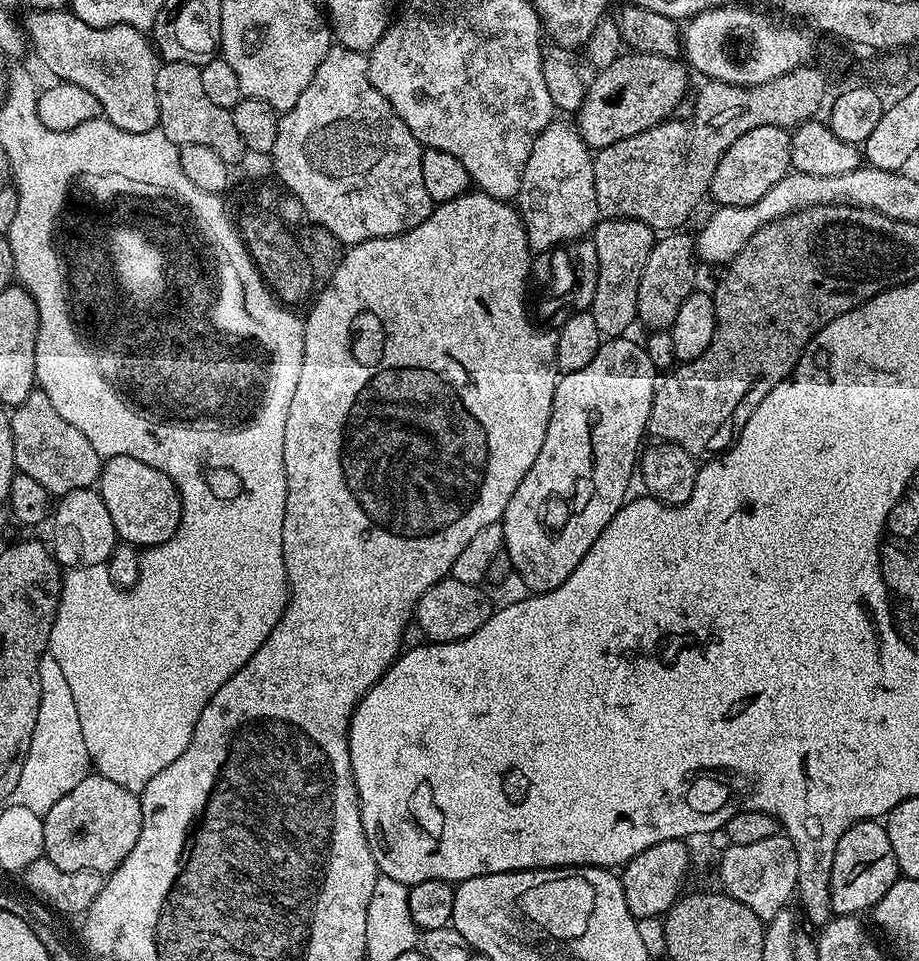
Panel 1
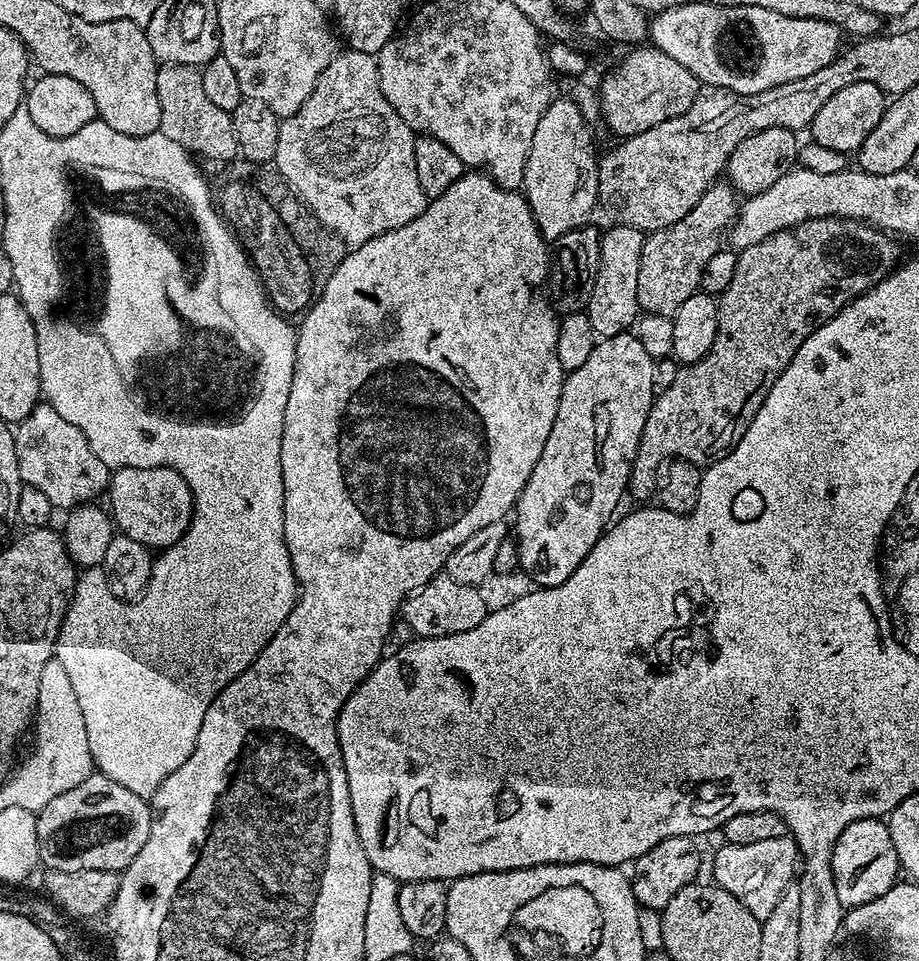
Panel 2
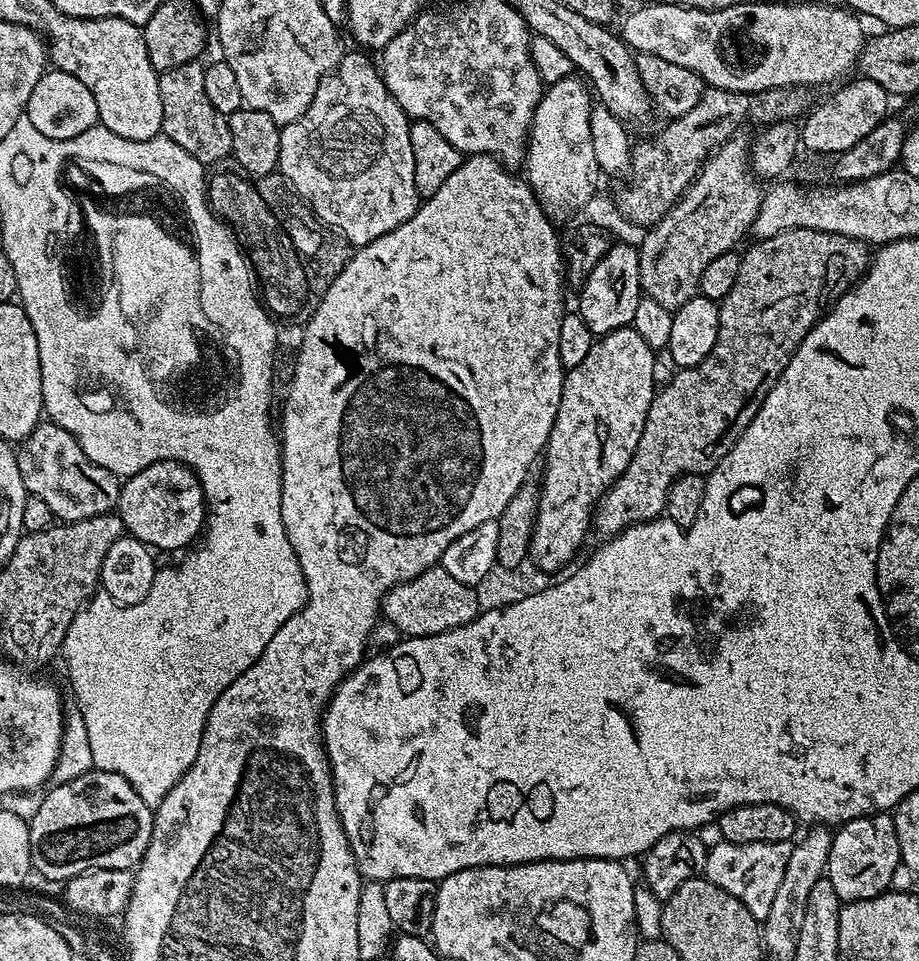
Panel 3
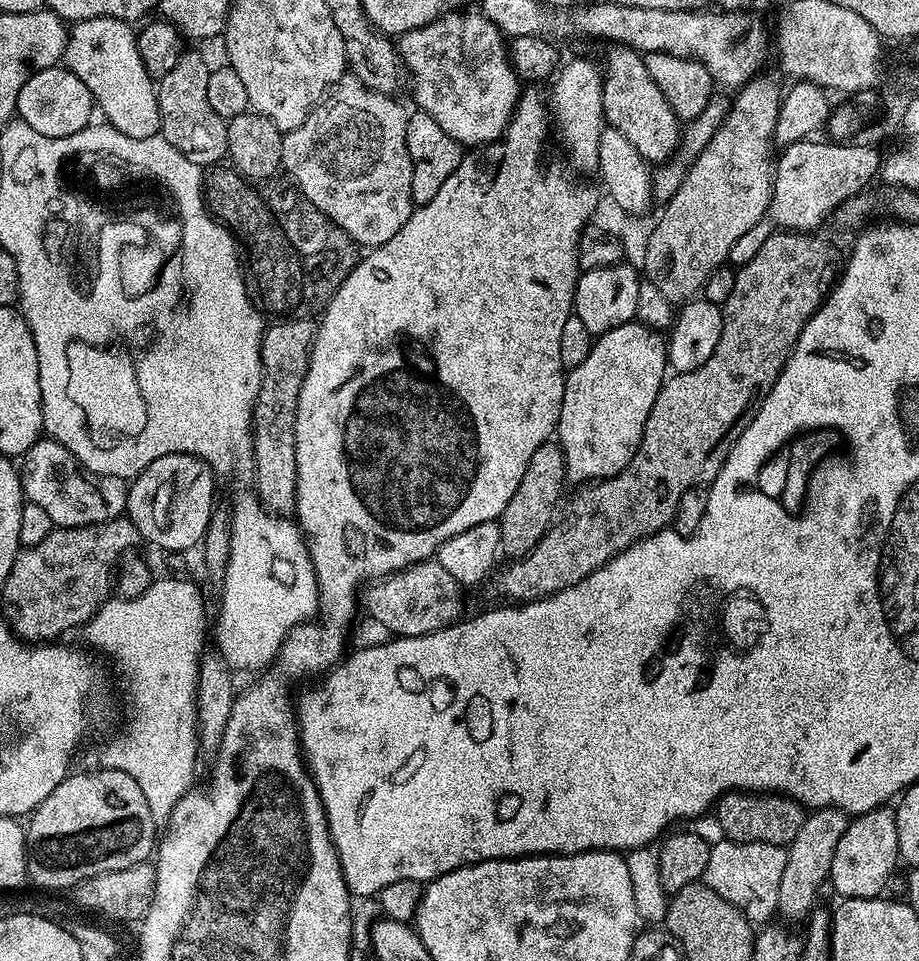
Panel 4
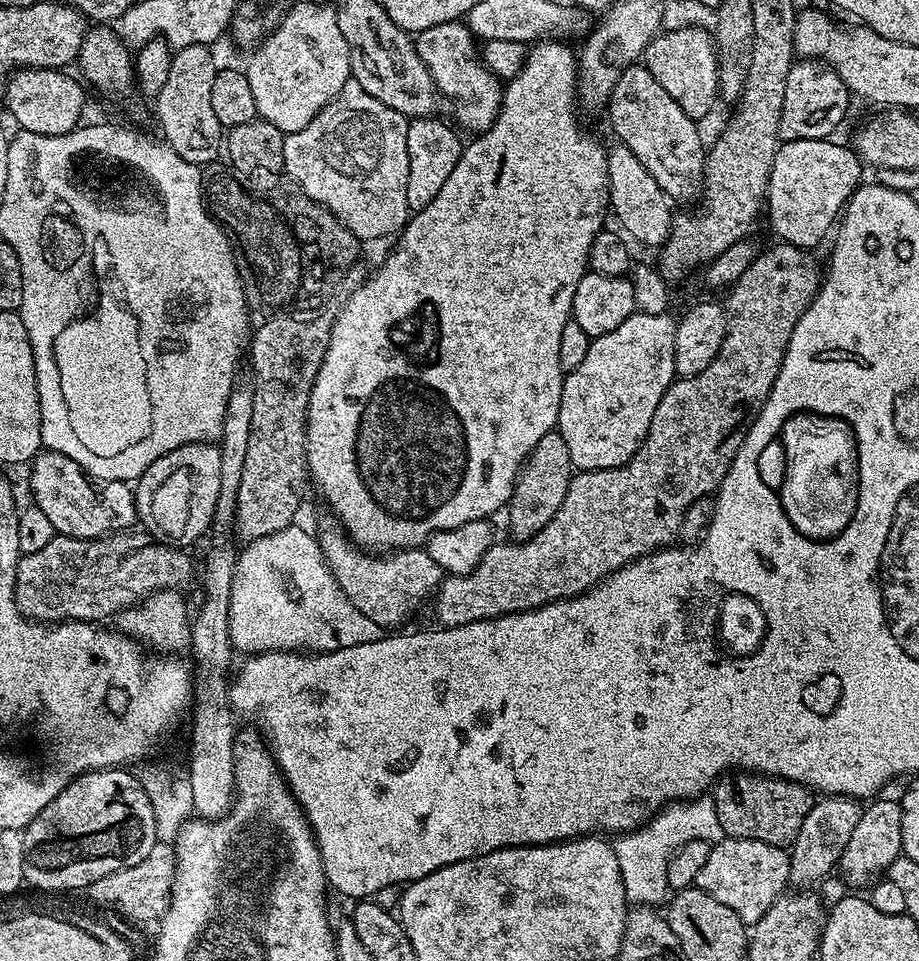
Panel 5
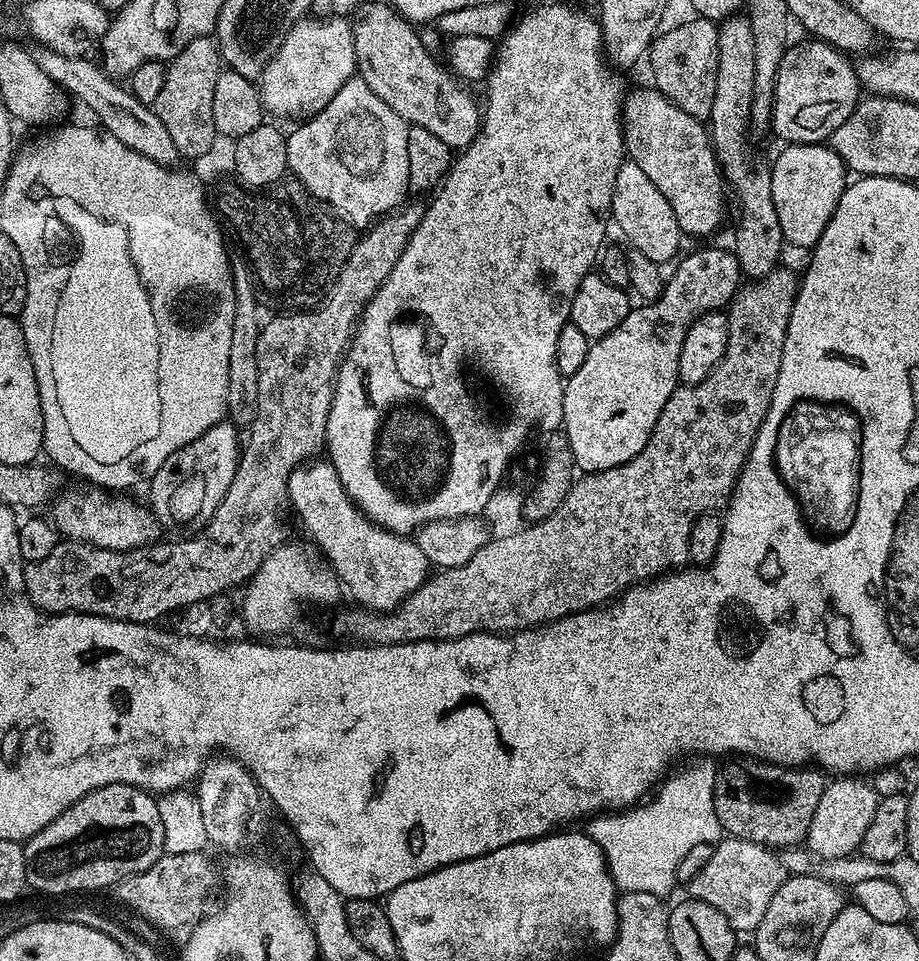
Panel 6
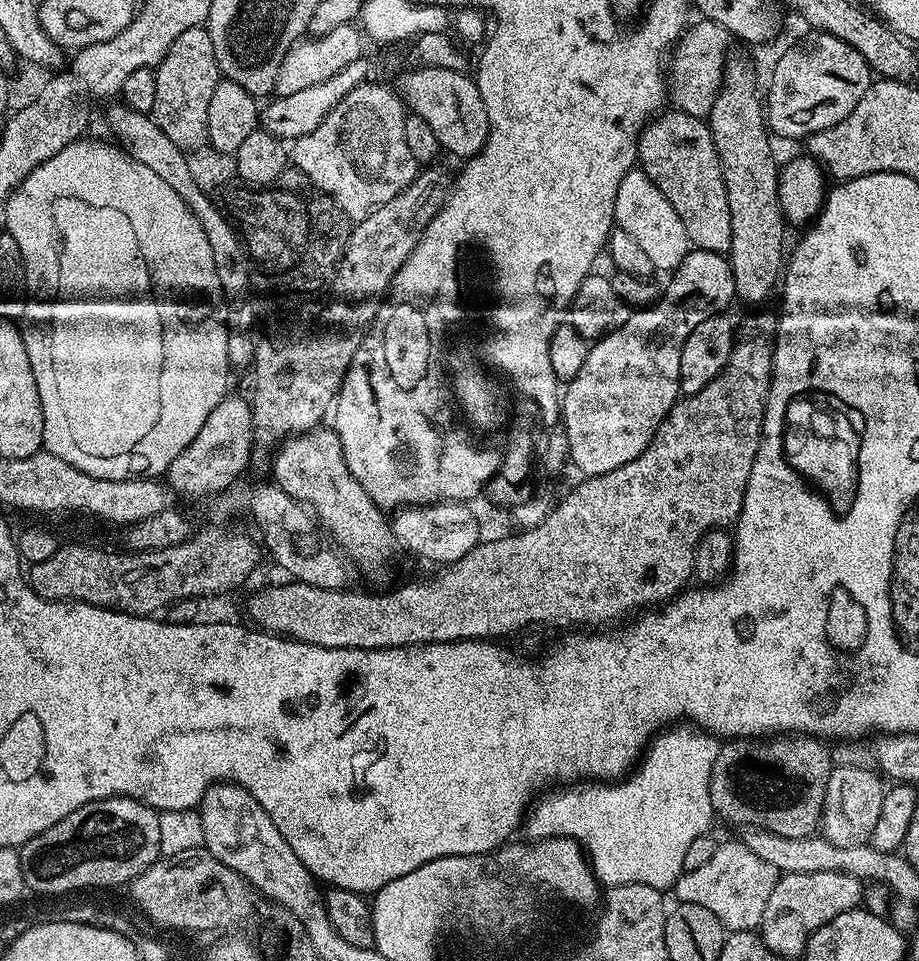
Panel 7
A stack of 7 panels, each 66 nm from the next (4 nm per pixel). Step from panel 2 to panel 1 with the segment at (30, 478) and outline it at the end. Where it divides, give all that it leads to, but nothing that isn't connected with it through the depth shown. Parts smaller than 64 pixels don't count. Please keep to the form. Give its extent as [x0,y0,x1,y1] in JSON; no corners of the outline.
[10,390,102,498]

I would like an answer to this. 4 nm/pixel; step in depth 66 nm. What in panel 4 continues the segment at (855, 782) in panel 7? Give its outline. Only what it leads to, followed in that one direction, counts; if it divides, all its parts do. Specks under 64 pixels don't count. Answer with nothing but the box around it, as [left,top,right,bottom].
[777,808,849,921]

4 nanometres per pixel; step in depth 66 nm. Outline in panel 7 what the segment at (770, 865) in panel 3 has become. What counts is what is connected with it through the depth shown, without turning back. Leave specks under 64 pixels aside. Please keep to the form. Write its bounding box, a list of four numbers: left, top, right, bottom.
[674,839,777,933]

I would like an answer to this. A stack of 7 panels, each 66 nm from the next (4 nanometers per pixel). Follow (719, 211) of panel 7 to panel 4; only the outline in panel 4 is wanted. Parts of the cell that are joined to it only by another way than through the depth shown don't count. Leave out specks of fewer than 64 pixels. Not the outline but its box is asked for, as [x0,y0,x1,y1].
[602,46,682,162]

